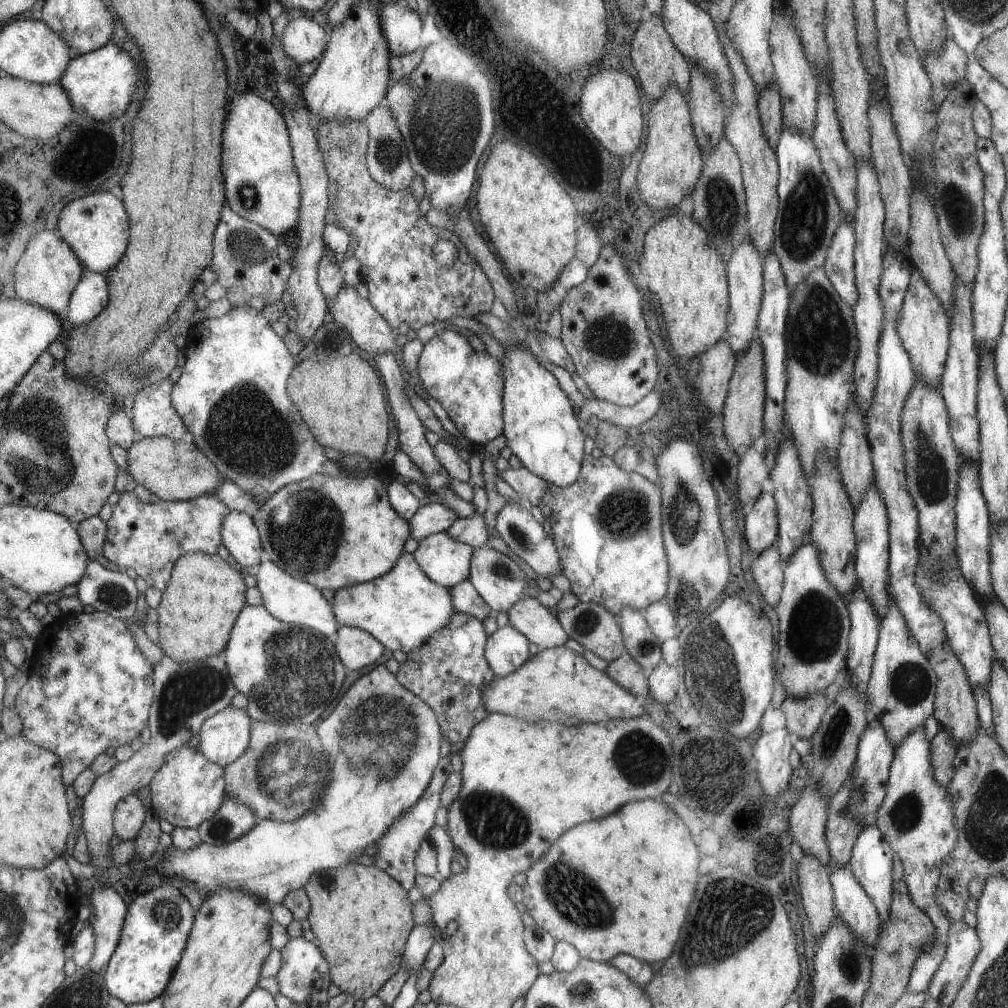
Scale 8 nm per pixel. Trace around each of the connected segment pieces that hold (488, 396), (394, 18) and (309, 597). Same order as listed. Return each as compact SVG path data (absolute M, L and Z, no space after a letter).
M436 328L435 334L424 344L423 351L416 363L416 373L429 398L433 398L447 412L455 428L463 438L478 446L503 433L503 389L504 368L499 360L491 360L492 356L484 352L475 352L461 333L453 330Z
M399 2L387 4L380 9L385 42L388 43L391 58L411 54L419 48L420 19L419 10L402 8Z
M265 558L252 574L257 581L255 588L260 593L262 606L276 620L288 623L289 626L305 626L305 629L315 630L324 636L331 636L340 628L331 606L325 602L317 588L313 588L307 582L291 578Z

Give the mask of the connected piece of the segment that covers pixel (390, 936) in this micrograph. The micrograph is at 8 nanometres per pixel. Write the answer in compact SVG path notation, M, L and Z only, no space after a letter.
M349 862L337 870L323 870L312 874L308 884L303 887L309 898L310 910L307 914L309 929L317 939L316 946L329 964L330 982L355 999L363 1000L376 995L381 986L388 981L401 964L401 948L409 932L413 930L411 904L407 894L395 879L374 865L363 866Z

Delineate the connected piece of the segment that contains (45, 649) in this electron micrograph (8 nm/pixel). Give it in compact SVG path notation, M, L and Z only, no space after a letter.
M144 593L138 594L136 610L131 620L120 620L102 611L83 612L75 620L67 620L61 630L46 629L36 641L36 656L30 661L29 680L19 694L16 708L19 710L24 730L22 734L37 746L55 752L64 764L65 785L74 787L77 778L91 767L95 758L109 748L130 745L133 732L141 732L143 720L147 720L147 708L151 704L151 666L133 644L133 629L142 632L149 606Z

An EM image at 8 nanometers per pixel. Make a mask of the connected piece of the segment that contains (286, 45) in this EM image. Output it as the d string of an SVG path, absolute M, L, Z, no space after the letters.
M299 17L289 18L279 40L285 55L299 66L323 54L326 37L327 32L315 24L315 19Z

